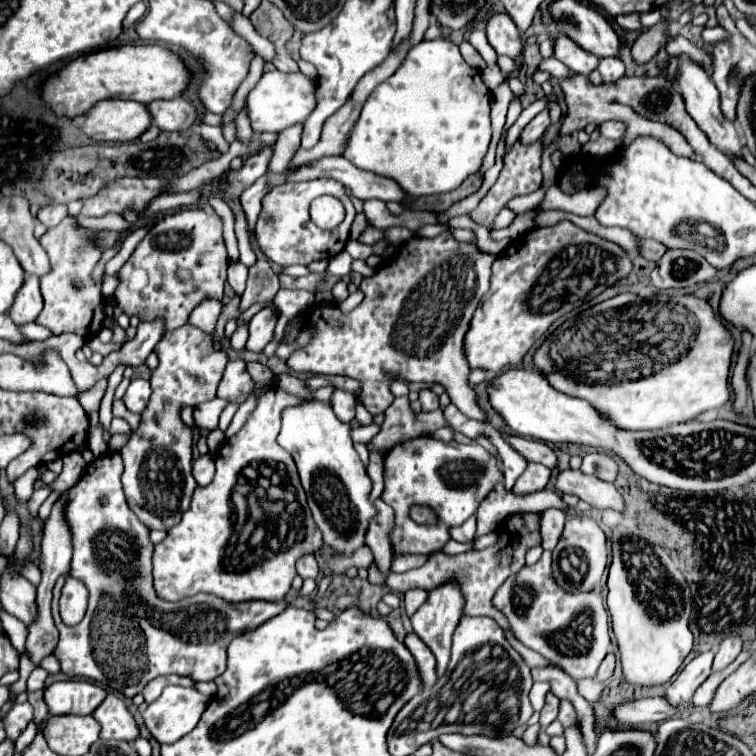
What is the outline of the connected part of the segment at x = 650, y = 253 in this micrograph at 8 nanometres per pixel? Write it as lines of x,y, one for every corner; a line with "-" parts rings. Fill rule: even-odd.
637,239
637,243
639,243
639,255
647,261
659,261
663,253
667,251
663,243
653,241
653,239

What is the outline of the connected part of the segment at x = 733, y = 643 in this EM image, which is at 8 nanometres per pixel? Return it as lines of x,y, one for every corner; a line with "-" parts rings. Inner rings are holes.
727,637
715,655
713,661
713,671
723,671
727,665
731,665
735,661
735,657
741,653
741,639
739,637

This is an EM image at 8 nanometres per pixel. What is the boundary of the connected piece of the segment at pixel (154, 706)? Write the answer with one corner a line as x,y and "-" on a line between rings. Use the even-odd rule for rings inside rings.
169,685
163,689
161,697
147,707
143,719
151,735
161,745
173,743
193,731
207,709
207,703
209,697
201,695
193,687

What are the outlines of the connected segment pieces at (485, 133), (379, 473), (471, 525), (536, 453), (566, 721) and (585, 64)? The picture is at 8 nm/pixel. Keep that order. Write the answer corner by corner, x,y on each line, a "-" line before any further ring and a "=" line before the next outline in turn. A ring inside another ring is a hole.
443,39
421,41
409,49
401,67
371,93
349,133
343,157
363,171
393,179
405,193
413,197
453,191
481,167
489,149
489,101
491,91
485,87
481,71
465,63
455,43
=
369,451
369,465
367,465
367,473
373,479
373,493
371,493
371,501
375,501
381,493
383,493
383,459
385,455
379,451
=
469,517
461,527
451,529
451,537
461,543
471,543
475,539
475,517
=
509,437
509,443
519,451
523,453
523,457
527,457
529,461
535,461
535,463
541,463
549,469
555,469
557,467
557,455
555,451
549,447
549,445
541,445
541,441
537,439
519,439
519,437
=
561,701
561,705
559,705
559,717
557,717
559,721
561,721
561,725
567,729
567,727
571,727
573,723
575,723
575,713
573,713
573,705
569,705
569,701
=
559,35
555,39
553,57
579,75
589,75
597,67
597,61
599,61
597,57
593,57
593,53
583,51
573,39
569,39
565,35

